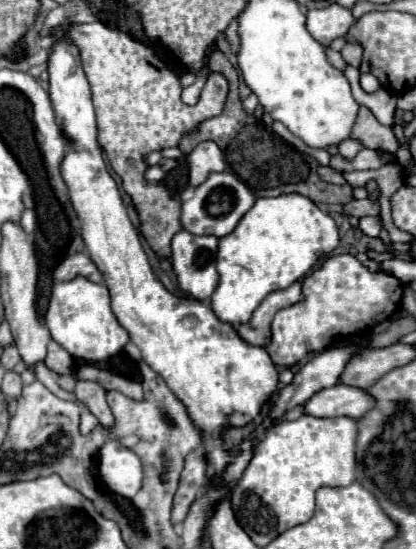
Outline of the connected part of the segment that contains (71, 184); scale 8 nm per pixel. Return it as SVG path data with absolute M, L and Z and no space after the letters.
M67 39L57 41L49 59L49 99L55 121L71 143L60 164L69 199L83 229L83 239L93 263L99 267L111 295L111 309L117 321L129 331L142 360L157 371L169 389L185 403L197 427L211 435L205 443L205 457L213 473L221 473L231 463L231 453L223 449L219 431L225 425L241 427L253 421L269 397L277 391L277 369L265 351L245 343L233 325L221 323L203 301L181 299L165 289L153 273L139 233L129 219L117 183L107 171L97 143L97 125L79 51Z

